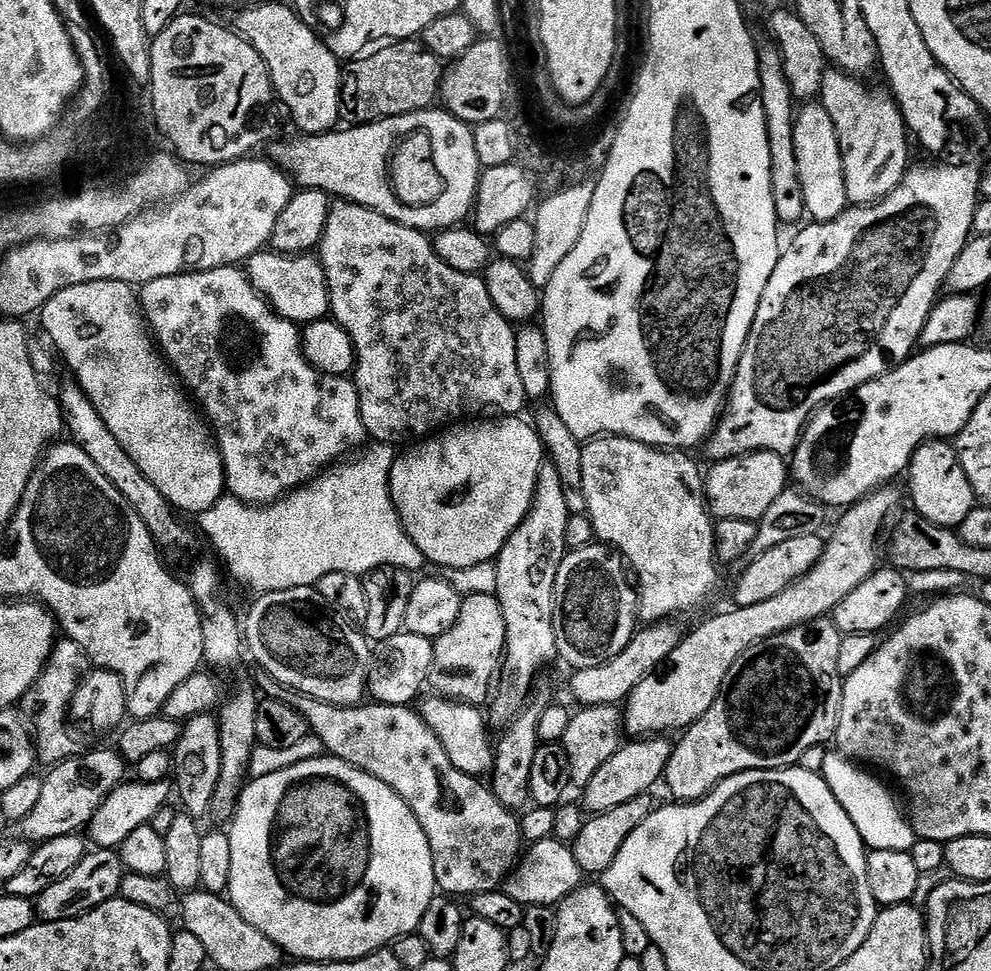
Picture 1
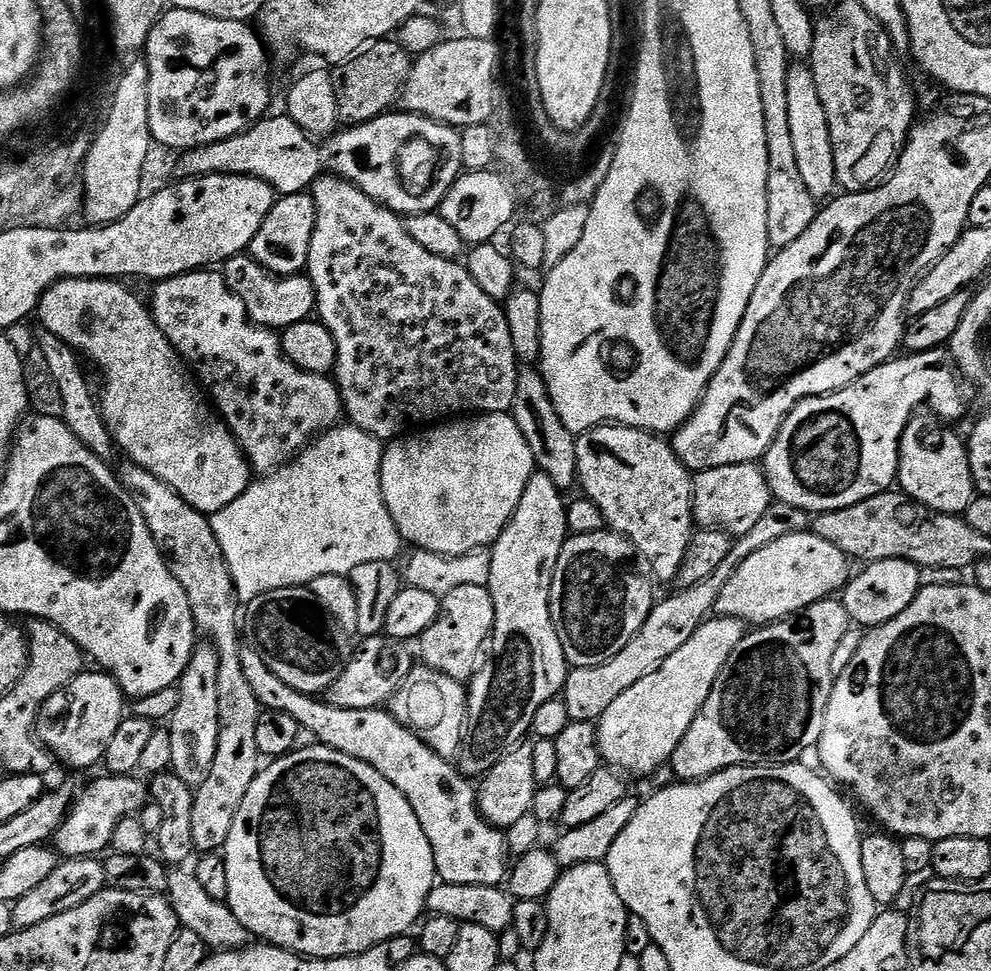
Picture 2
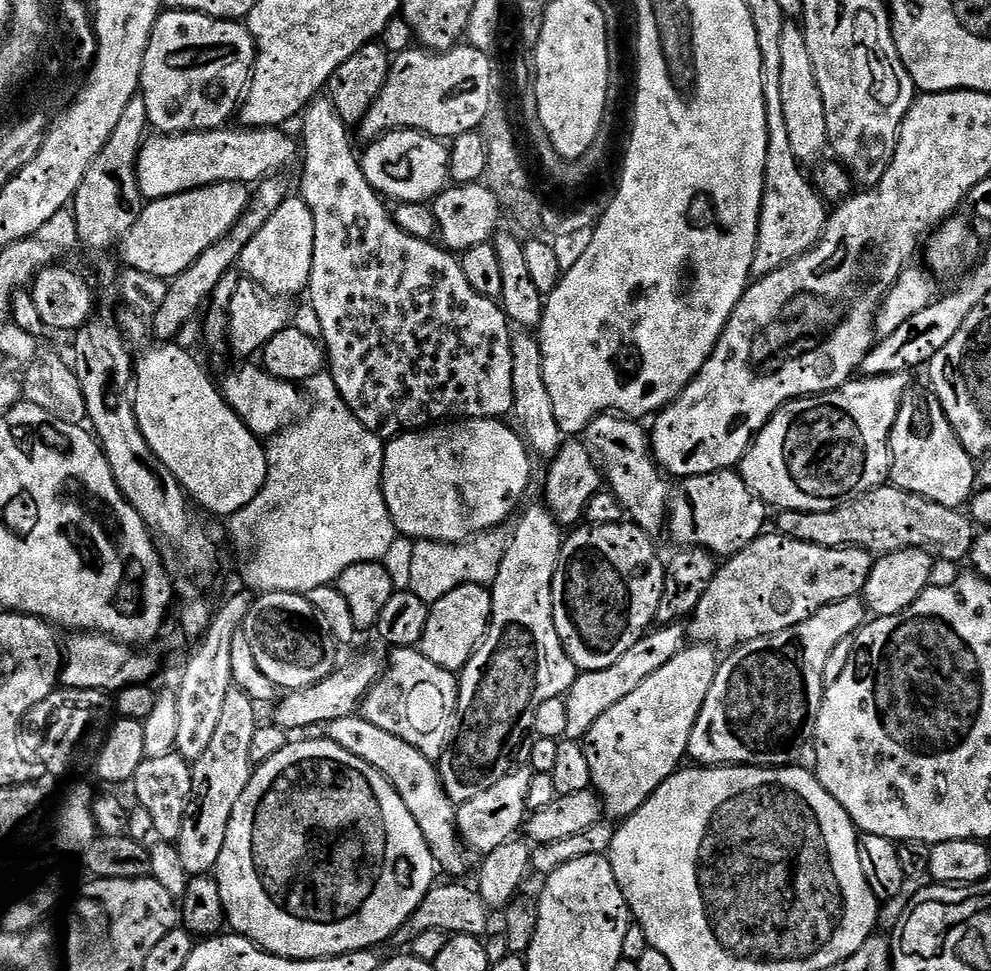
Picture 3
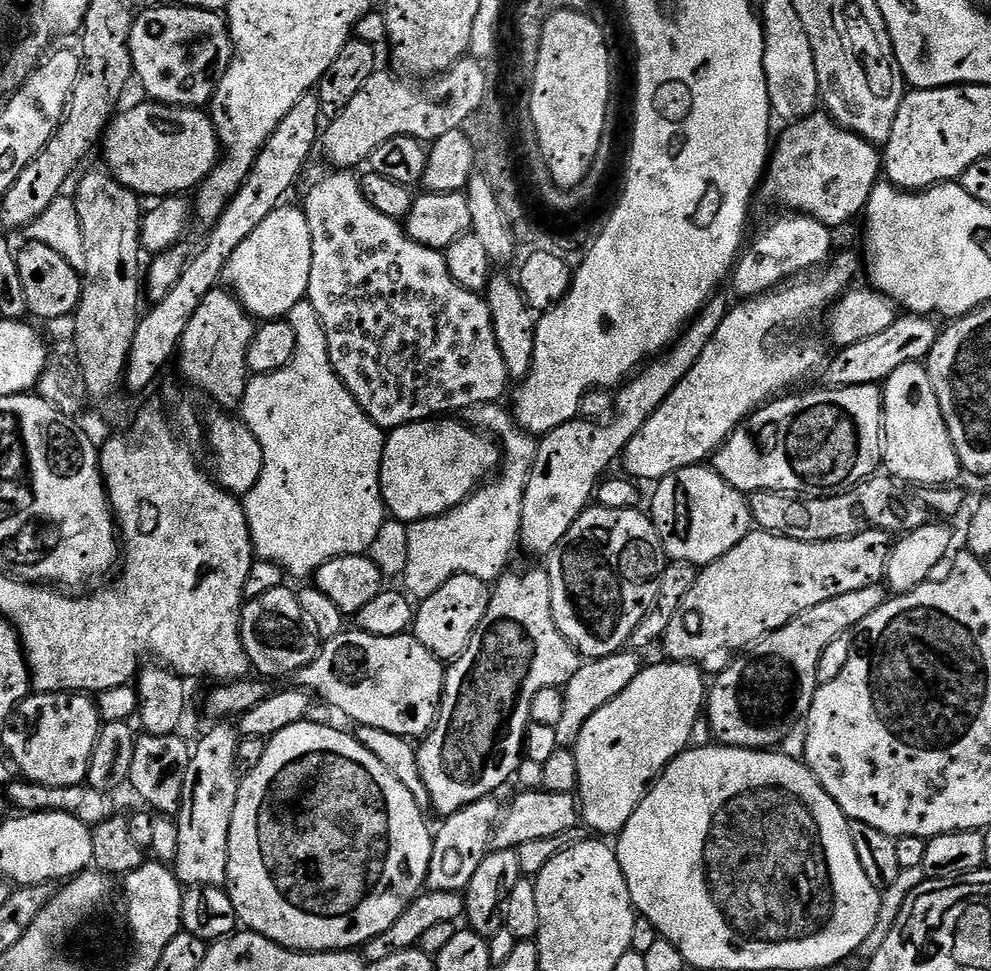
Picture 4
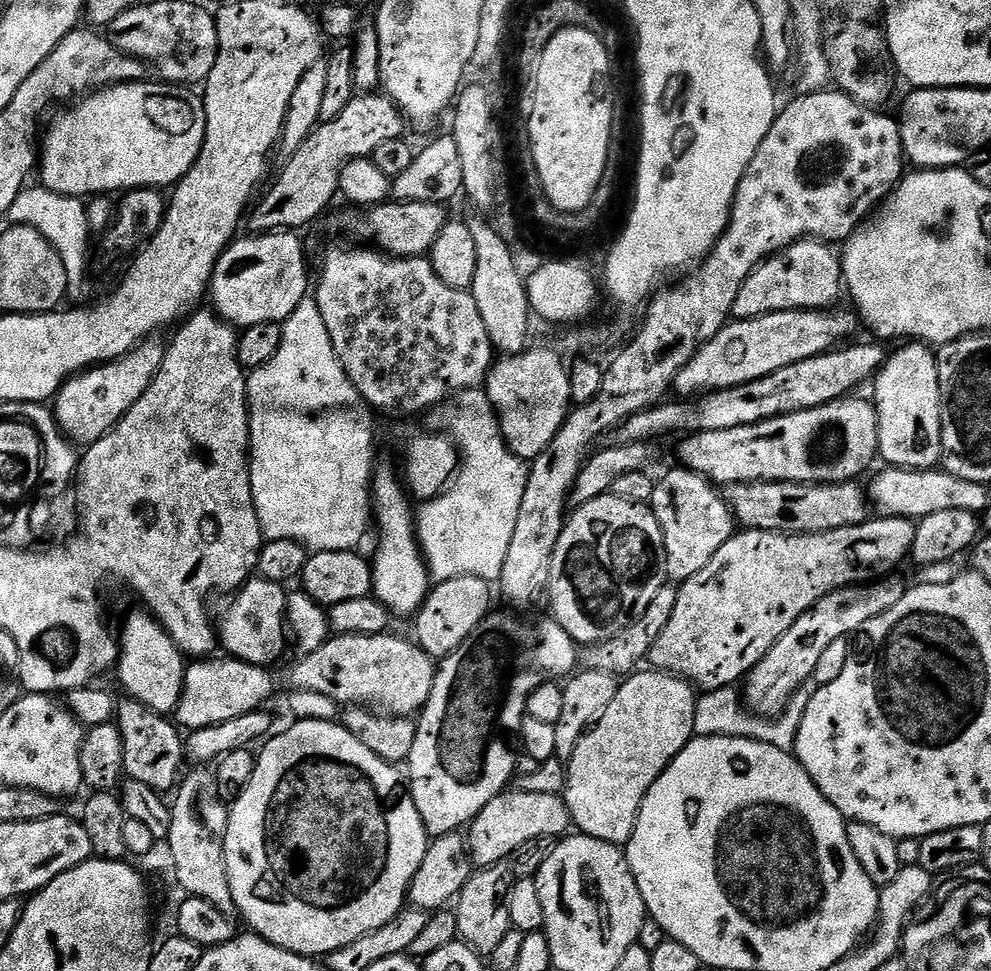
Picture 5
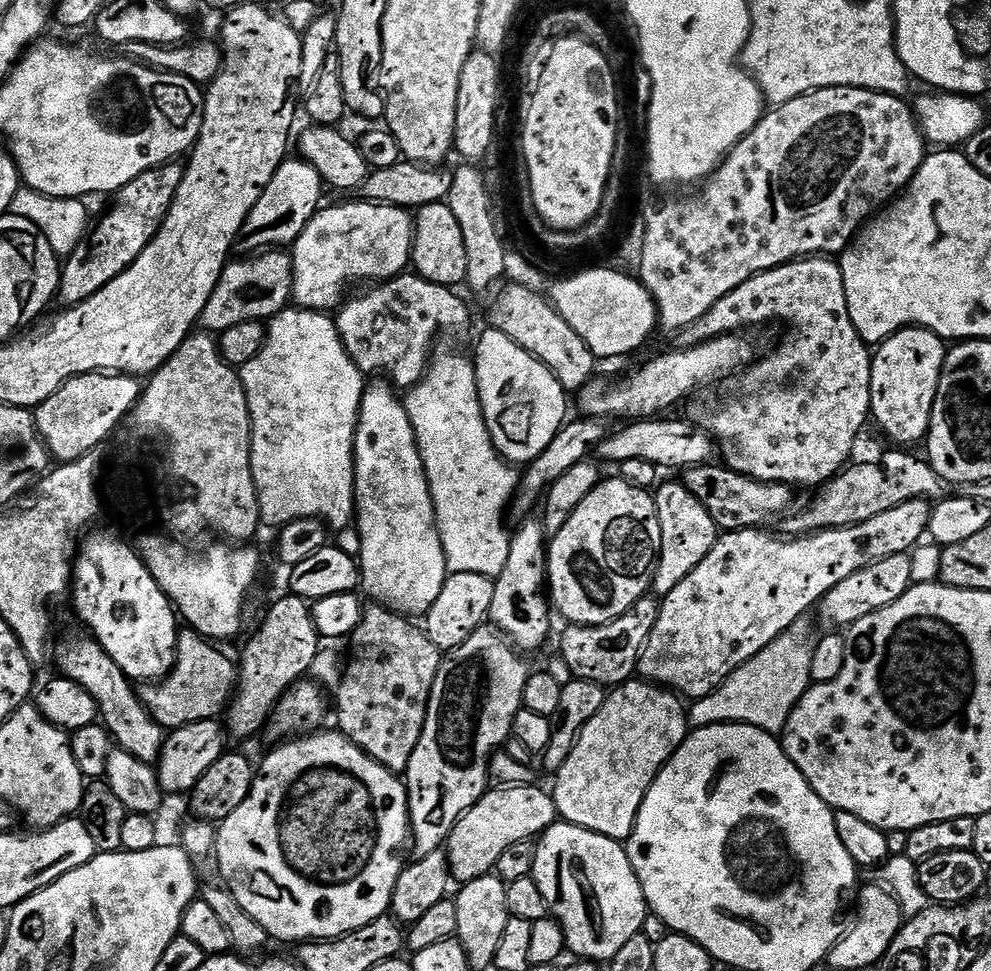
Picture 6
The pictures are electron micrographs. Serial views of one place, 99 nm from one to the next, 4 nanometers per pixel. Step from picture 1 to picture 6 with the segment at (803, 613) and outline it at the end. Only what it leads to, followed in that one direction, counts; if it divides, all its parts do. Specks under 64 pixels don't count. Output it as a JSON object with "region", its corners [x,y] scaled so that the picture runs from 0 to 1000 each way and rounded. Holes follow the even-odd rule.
{"region":[[[649,698],[619,708],[603,735],[591,744],[575,781],[560,796],[561,812],[556,813],[556,818],[564,843],[617,865],[633,867],[650,820],[695,753],[692,725],[683,714]]]}

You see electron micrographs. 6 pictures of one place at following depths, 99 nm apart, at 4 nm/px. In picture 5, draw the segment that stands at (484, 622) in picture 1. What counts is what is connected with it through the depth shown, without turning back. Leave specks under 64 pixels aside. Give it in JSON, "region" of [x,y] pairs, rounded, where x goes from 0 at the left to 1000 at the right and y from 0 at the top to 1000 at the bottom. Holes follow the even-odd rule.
{"region":[[[477,593],[445,597],[433,609],[428,617],[428,623],[418,635],[420,642],[419,662],[430,675],[437,678],[447,678],[462,669],[480,646],[494,632],[498,606],[493,598]]]}

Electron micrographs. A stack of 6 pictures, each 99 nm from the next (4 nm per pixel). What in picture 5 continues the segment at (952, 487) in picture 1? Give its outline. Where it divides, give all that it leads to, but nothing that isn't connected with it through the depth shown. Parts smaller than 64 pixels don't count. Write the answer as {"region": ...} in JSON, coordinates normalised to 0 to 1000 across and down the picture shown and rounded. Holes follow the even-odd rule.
{"region":[[[916,352],[893,370],[882,388],[887,473],[902,482],[942,482],[950,477],[951,414],[945,363],[931,352]]]}

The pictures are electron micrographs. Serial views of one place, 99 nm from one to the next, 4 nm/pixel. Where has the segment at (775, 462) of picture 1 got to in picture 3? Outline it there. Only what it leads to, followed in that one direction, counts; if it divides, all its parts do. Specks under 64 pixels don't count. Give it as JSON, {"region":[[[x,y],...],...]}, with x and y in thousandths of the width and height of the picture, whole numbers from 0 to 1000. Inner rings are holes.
{"region":[[[732,484],[707,490],[691,490],[681,499],[676,511],[676,526],[672,537],[678,543],[683,561],[695,564],[712,564],[724,574],[734,575],[745,571],[757,558],[772,551],[771,539],[775,536],[776,520],[763,512],[753,501],[746,485]]]}

